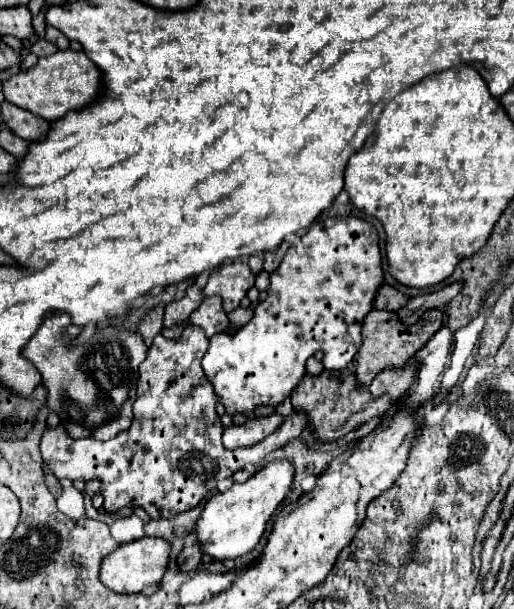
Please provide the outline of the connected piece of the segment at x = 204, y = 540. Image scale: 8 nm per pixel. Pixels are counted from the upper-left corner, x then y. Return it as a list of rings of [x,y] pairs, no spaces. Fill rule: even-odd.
[[[286,460],[270,462],[254,476],[250,476],[244,484],[232,484],[226,492],[214,494],[206,502],[194,526],[194,536],[200,544],[202,554],[214,562],[232,560],[232,558],[240,558],[242,554],[248,554],[258,544],[278,504],[292,490],[292,474],[294,474],[294,466],[290,462]]]

